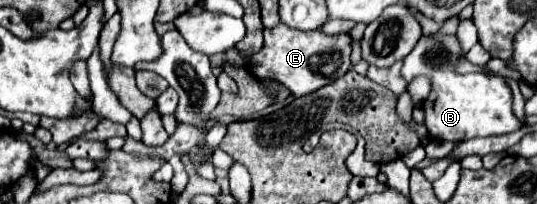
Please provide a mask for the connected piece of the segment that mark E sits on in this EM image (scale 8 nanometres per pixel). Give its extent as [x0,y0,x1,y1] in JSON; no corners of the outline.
[252,25,350,95]

